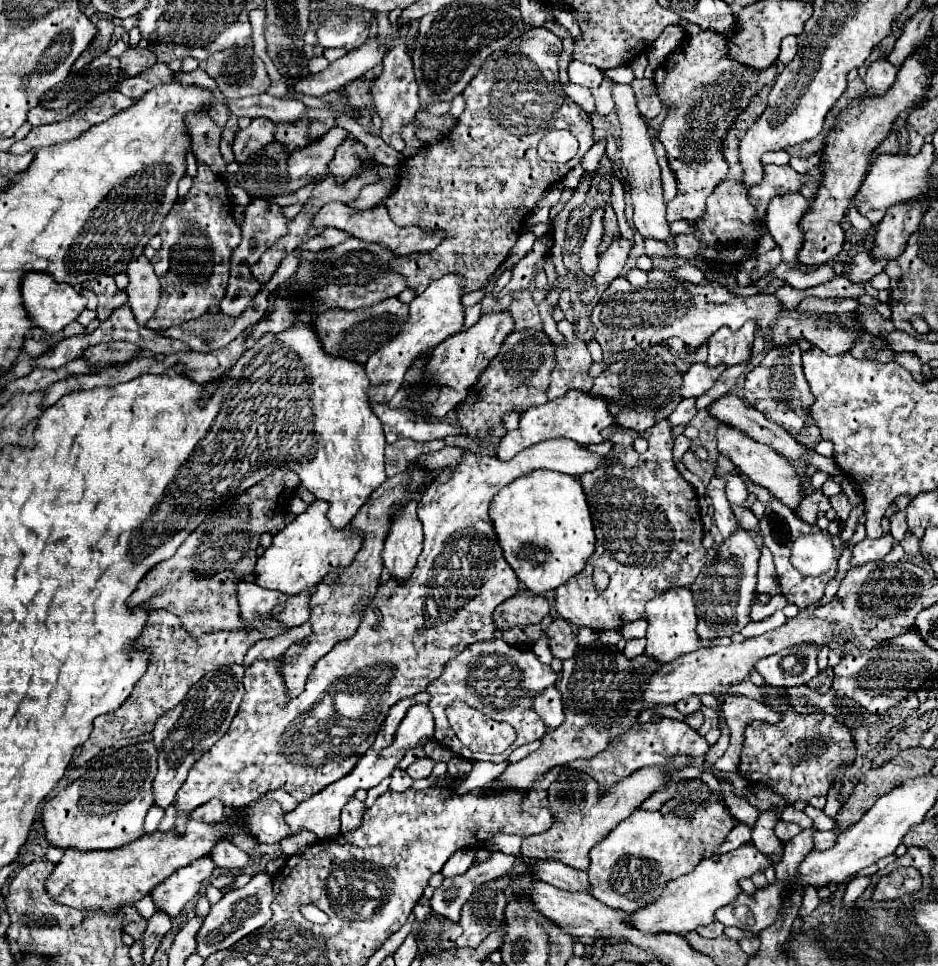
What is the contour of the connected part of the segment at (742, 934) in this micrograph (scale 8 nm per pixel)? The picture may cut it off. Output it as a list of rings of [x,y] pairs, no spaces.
[[[725,927],[724,935],[736,941],[740,941],[744,938],[758,938],[758,934],[750,932],[748,930],[740,930],[736,927]]]

